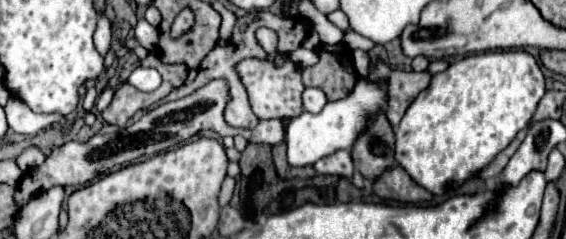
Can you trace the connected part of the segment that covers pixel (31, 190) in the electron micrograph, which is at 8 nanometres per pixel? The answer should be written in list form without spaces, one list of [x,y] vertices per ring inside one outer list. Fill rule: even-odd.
[[[212,80],[204,88],[196,90],[194,94],[168,102],[162,106],[156,106],[154,110],[146,112],[138,122],[126,126],[124,130],[116,134],[94,134],[88,142],[66,142],[60,148],[52,150],[52,154],[46,158],[46,162],[30,172],[26,172],[20,180],[20,186],[16,188],[16,204],[24,206],[36,192],[42,192],[44,188],[52,186],[68,186],[68,184],[84,184],[90,182],[110,170],[116,170],[118,166],[126,166],[136,162],[138,158],[154,156],[158,152],[164,152],[176,144],[186,142],[200,130],[214,130],[220,136],[236,136],[242,134],[248,142],[260,142],[260,144],[270,144],[276,146],[284,140],[284,126],[280,120],[260,120],[256,128],[244,130],[244,128],[234,128],[224,122],[224,108],[228,102],[228,88],[226,82],[222,80]]]

